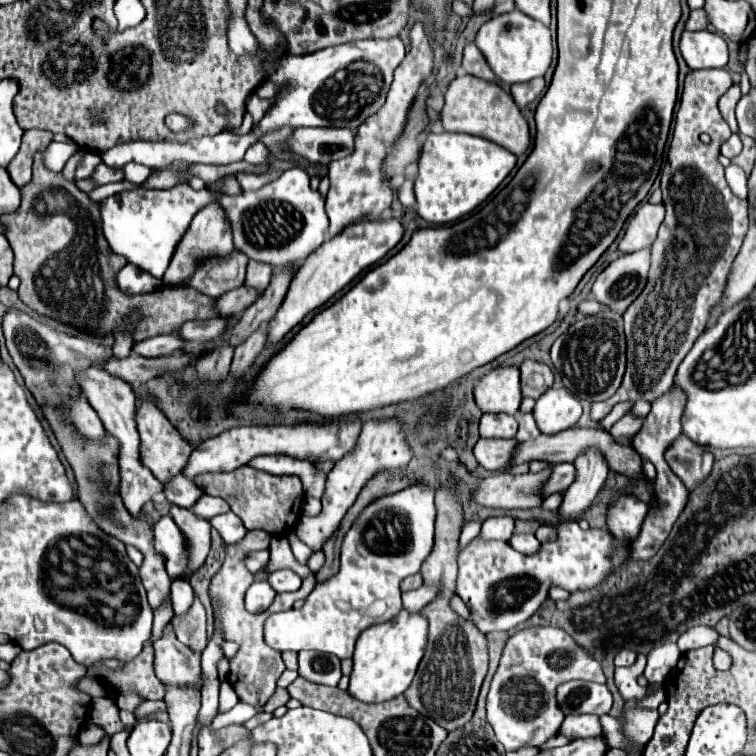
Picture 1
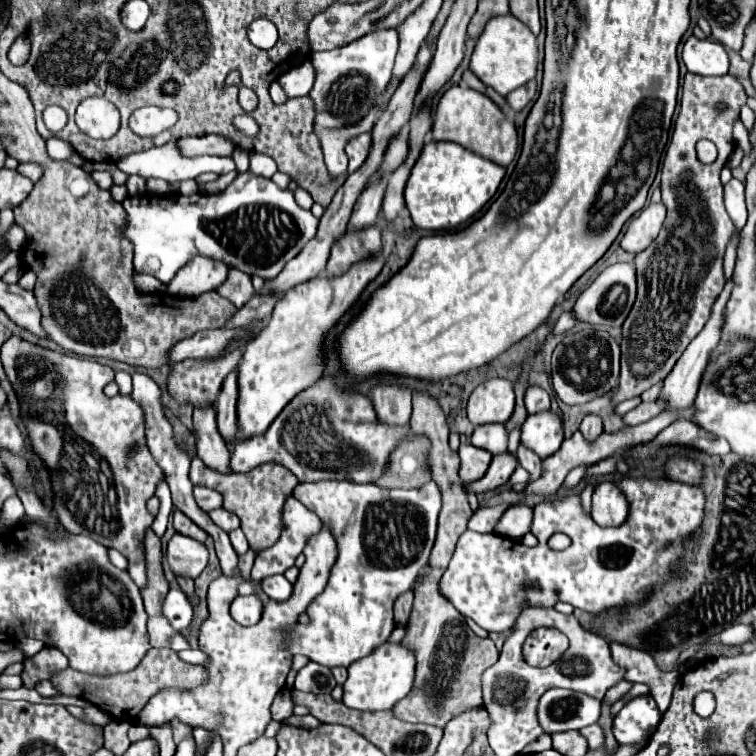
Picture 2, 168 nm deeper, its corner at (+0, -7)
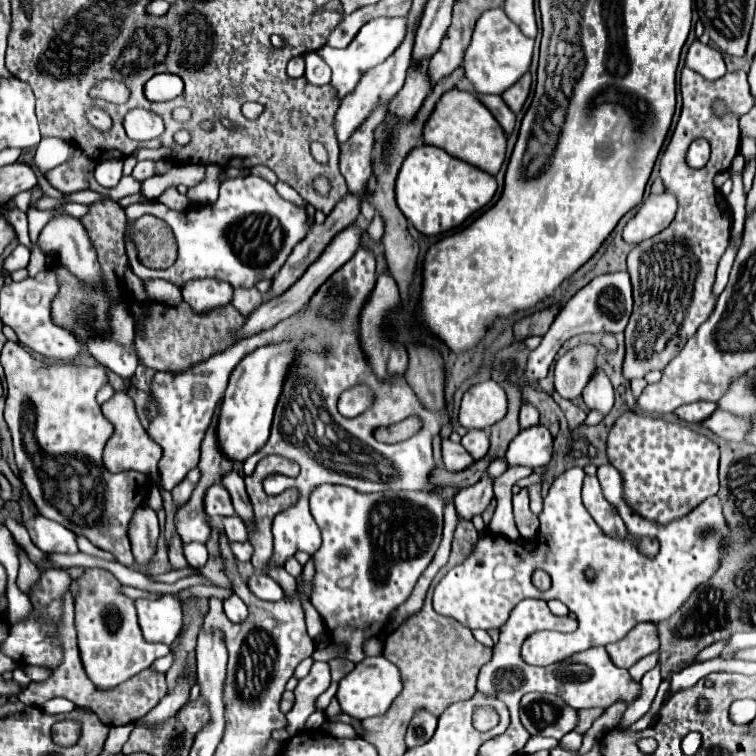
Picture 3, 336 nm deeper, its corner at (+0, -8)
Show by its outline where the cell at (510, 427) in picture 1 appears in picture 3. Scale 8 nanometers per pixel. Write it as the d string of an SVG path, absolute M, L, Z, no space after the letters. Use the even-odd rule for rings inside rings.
M468 430L468 434L462 438L462 446L476 458L484 458L490 450L490 436L484 430Z

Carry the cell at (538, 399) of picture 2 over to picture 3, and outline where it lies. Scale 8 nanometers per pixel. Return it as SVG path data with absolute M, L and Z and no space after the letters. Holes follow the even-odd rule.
M524 402L522 404L522 410L520 410L520 426L522 428L530 428L530 426L536 426L538 424L538 408L530 402Z

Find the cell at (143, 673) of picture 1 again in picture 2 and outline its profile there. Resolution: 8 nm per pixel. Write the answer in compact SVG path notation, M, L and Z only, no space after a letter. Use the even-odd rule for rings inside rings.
M150 649L146 659L136 667L136 671L128 671L124 675L112 675L112 677L94 677L94 675L84 675L68 667L66 671L56 671L50 681L52 685L62 693L62 695L72 695L72 697L82 697L88 703L100 707L108 715L112 715L118 721L134 721L138 713L144 709L148 699L156 695L164 687L180 687L180 689L192 689L200 683L204 683L206 671L200 665L190 665L178 659L176 651L172 649Z

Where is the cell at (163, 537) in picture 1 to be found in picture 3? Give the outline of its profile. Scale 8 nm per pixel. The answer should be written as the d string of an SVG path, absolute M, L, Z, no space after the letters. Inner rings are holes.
M192 542L192 544L184 544L184 556L188 560L188 564L192 568L202 568L208 560L208 552L206 546L200 542Z

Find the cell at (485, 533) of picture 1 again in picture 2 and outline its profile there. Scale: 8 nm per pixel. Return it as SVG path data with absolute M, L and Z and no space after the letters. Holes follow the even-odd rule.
M518 503L512 505L502 515L502 519L496 525L496 533L506 535L510 539L520 539L530 531L530 525L532 525L532 507Z

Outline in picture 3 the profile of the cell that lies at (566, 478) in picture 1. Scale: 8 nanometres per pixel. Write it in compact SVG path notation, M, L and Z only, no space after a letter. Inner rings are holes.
M716 410L708 420L700 422L700 426L708 428L710 432L714 432L718 438L728 440L728 442L740 442L744 440L744 432L748 428L748 424L728 412Z

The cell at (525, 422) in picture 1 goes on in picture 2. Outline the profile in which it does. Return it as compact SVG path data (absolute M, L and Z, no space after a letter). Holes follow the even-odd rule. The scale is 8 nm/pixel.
M518 447L518 461L530 473L528 483L536 481L542 475L542 461L540 461L540 457L532 455L532 451L528 451L526 447Z

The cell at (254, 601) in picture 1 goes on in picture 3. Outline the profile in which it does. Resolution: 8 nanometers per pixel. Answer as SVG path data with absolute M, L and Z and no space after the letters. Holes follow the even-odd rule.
M232 594L228 600L224 600L224 612L232 622L244 622L248 618L248 608L236 594Z

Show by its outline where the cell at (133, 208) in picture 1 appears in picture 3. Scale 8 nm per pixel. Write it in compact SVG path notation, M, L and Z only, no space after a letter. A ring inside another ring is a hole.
M254 174L224 180L218 200L202 208L200 204L192 204L192 208L186 210L170 210L160 202L138 202L126 208L128 220L137 220L144 214L160 216L160 220L172 228L178 244L178 258L174 266L166 270L152 270L130 261L131 270L142 280L164 278L176 286L184 286L194 278L220 278L230 282L234 288L250 288L260 280L272 280L290 256L292 248L312 230L304 206L284 200L268 180Z

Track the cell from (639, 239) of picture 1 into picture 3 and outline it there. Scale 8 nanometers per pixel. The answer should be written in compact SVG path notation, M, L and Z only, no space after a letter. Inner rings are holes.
M670 192L664 194L650 194L642 206L638 208L636 216L624 226L624 242L636 246L658 232L662 232L676 214L676 198Z

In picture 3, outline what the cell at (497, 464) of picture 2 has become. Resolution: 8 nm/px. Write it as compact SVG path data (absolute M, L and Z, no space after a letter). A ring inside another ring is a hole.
M484 474L476 484L458 490L456 496L454 496L454 504L456 504L458 516L470 520L472 516L482 514L484 508L494 498L494 490L492 488L494 488L494 478Z

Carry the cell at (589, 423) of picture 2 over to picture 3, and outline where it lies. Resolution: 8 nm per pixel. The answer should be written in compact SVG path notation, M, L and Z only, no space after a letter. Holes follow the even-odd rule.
M602 370L596 372L594 378L588 382L582 398L590 410L598 410L604 416L610 412L614 404L614 390L608 376Z

